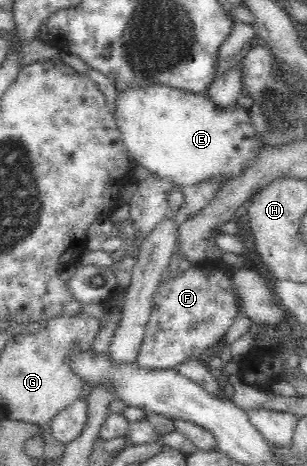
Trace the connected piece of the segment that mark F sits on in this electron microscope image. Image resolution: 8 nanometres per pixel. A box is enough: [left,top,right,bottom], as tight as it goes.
[136,260,240,369]

